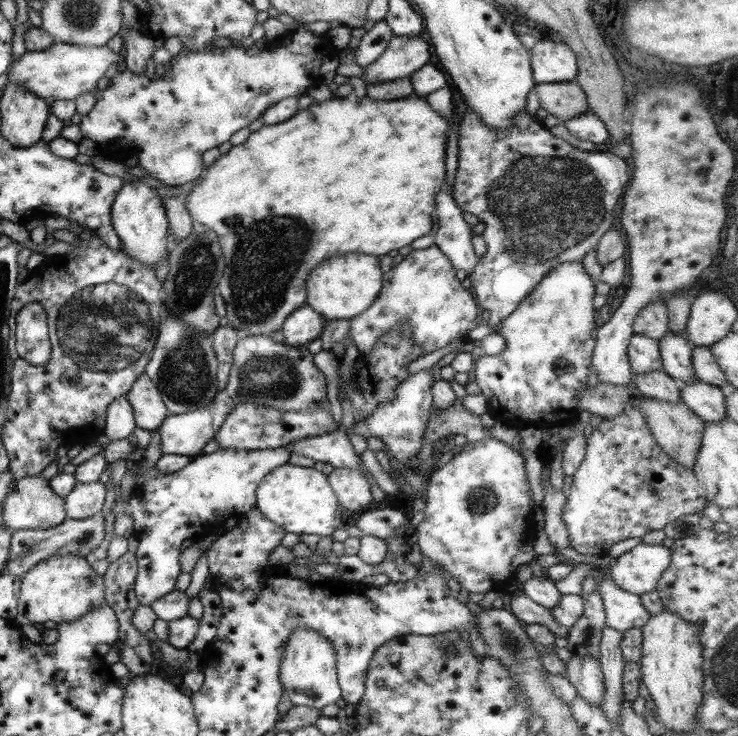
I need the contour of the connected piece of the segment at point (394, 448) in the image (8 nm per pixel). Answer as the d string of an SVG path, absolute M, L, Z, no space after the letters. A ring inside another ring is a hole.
M430 369L419 370L409 375L406 380L395 386L395 398L390 402L381 402L371 415L365 417L363 423L353 425L353 433L363 439L368 437L379 439L387 447L388 454L397 462L409 465L416 460L419 453L427 417L431 413L431 384L433 374Z

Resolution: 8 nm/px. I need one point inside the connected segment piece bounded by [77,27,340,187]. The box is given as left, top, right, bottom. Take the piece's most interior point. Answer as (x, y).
(167, 122)

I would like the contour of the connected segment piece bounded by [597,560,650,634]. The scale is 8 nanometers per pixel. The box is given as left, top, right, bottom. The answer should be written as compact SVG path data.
M613 560L607 564L607 567L603 568L605 574L603 580L599 582L597 589L599 589L599 595L601 595L601 602L605 612L604 625L607 625L607 627L611 627L615 629L615 631L619 631L619 633L623 634L625 630L641 628L647 622L650 615L639 603L639 597L637 595L621 590L621 588L611 580L611 576L608 574L609 566L611 566L611 564L613 564Z

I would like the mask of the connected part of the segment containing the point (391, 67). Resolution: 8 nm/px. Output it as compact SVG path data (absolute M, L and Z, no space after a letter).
M392 35L385 50L379 58L367 64L361 75L367 85L383 81L408 77L415 70L421 68L432 53L432 48L425 36L407 37Z

